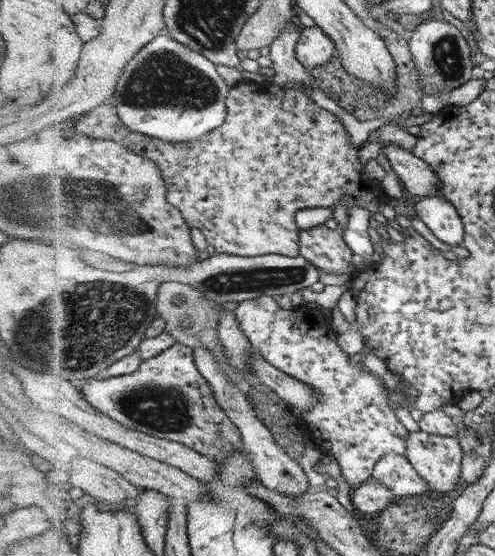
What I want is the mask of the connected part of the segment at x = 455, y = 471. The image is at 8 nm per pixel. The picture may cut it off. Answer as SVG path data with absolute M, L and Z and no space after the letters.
M419 430L409 433L406 444L405 456L420 477L428 482L428 495L444 495L447 491L456 489L455 485L461 477L461 461L464 454L457 438L434 436Z

